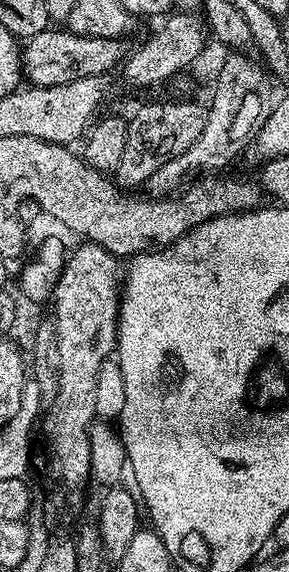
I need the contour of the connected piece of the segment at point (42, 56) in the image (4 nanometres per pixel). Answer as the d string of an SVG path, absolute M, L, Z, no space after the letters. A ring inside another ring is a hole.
M49 29L31 36L22 47L22 71L33 87L53 87L78 81L82 77L107 76L112 66L125 58L121 40L73 35L67 29Z

